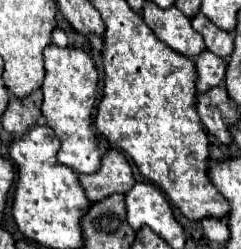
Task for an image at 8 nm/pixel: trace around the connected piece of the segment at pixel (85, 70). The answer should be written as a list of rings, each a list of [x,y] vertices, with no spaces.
[[[50,46],[44,52],[46,78],[42,84],[44,104],[42,114],[46,124],[58,134],[62,146],[58,152],[60,164],[70,166],[78,174],[94,174],[100,170],[102,156],[98,152],[98,140],[92,130],[92,112],[98,92],[98,72],[92,58],[80,48],[58,48]]]

